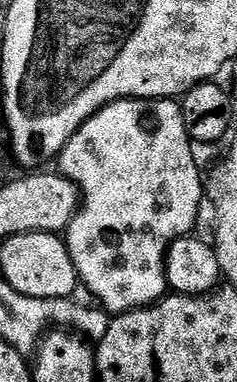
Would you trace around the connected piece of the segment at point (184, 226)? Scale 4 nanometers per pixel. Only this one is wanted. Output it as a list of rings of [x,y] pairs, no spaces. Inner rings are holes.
[[[124,98],[118,102],[111,102],[108,106],[96,112],[76,134],[65,144],[65,148],[57,156],[58,173],[68,178],[79,190],[81,205],[71,218],[71,223],[65,231],[67,251],[71,253],[71,259],[79,273],[79,281],[93,297],[99,298],[99,302],[107,310],[112,310],[112,315],[118,316],[127,313],[128,310],[142,310],[145,306],[153,306],[168,293],[167,284],[167,248],[179,238],[186,238],[192,233],[195,221],[199,218],[199,205],[205,202],[205,182],[199,178],[199,170],[195,167],[195,154],[193,143],[187,137],[183,111],[178,101],[169,98]]]

